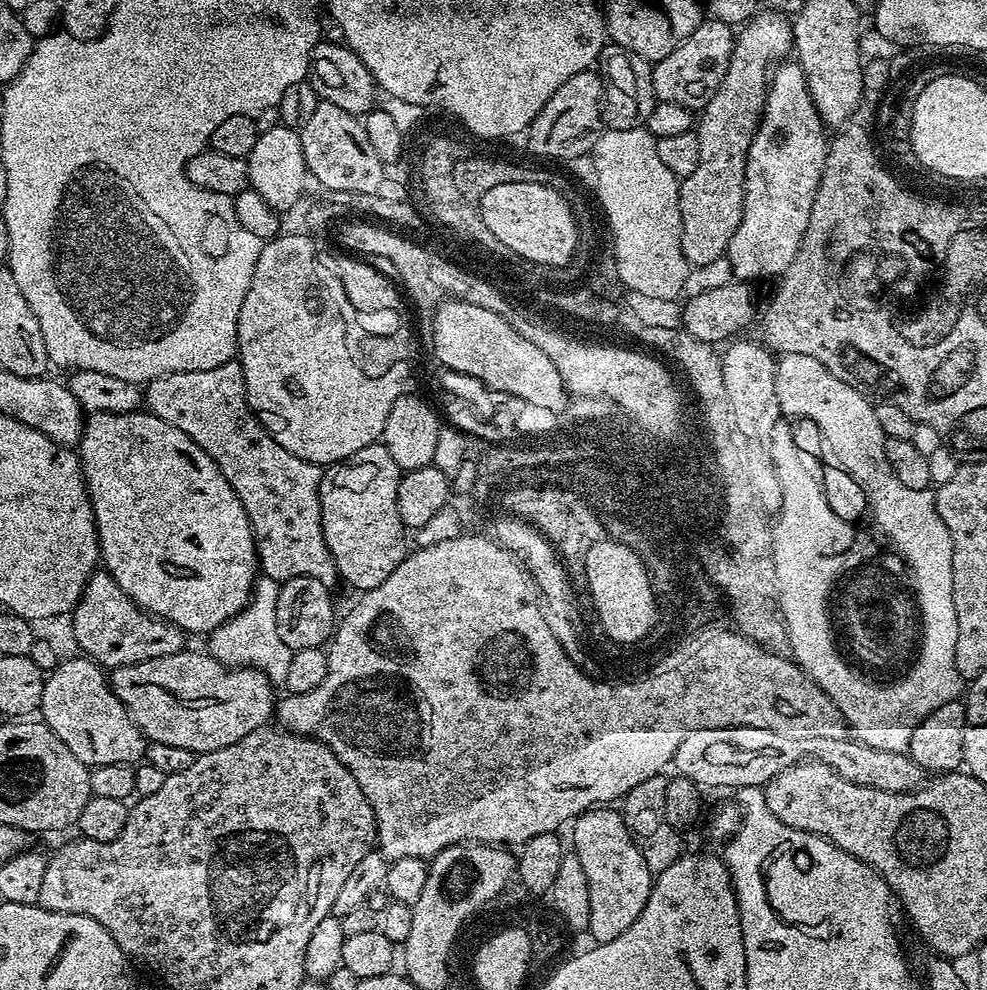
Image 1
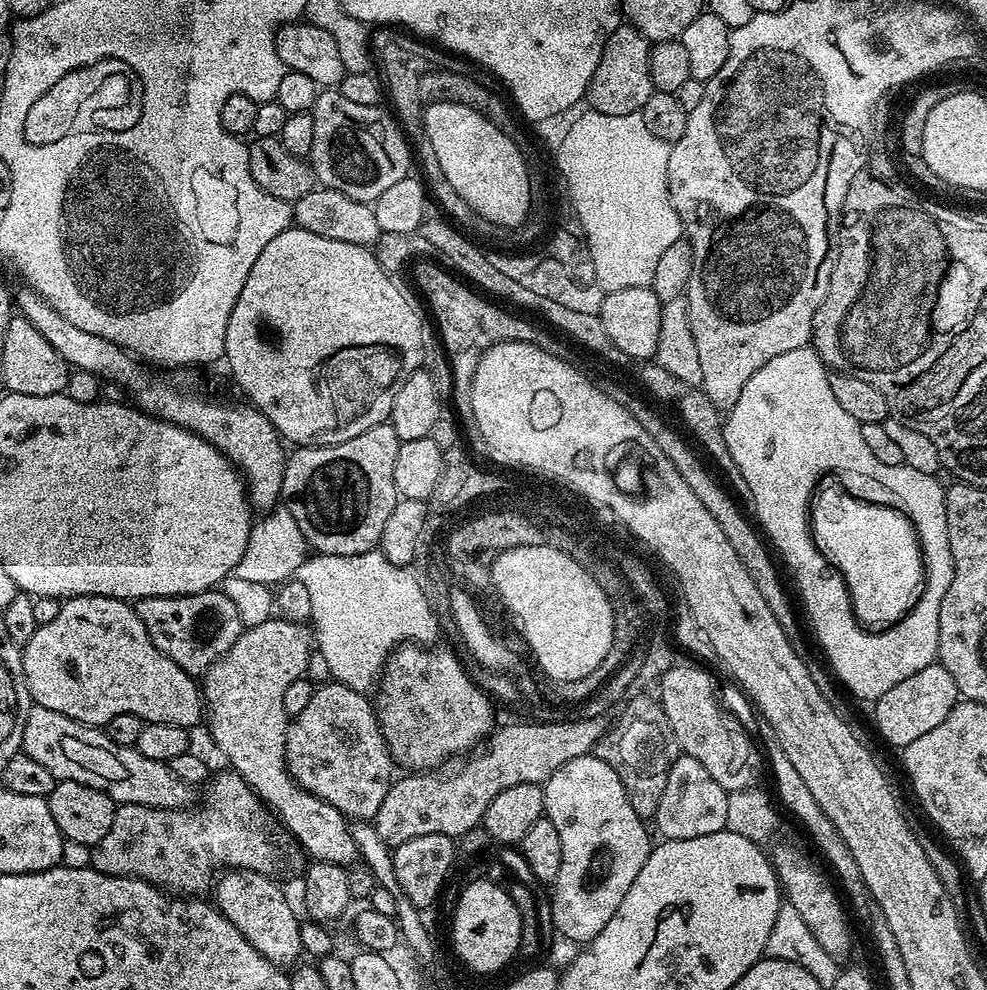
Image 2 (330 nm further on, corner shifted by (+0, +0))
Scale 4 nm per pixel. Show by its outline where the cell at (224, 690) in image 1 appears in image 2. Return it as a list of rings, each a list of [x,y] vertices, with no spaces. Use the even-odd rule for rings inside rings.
[[[271,618],[261,625],[245,627],[238,642],[214,665],[216,685],[206,692],[210,705],[206,724],[208,720],[213,742],[232,759],[231,767],[262,794],[265,805],[280,811],[283,827],[313,856],[313,861],[352,866],[358,860],[358,851],[349,817],[305,790],[289,776],[286,763],[290,723],[286,689],[307,673],[308,651],[313,648],[314,636],[308,624]]]

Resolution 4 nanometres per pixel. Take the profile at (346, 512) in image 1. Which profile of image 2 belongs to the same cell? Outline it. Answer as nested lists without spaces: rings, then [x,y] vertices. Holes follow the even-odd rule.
[[[385,422],[341,444],[297,447],[293,451],[296,453],[287,457],[282,478],[282,500],[317,553],[360,555],[379,545],[398,499],[394,486],[394,458],[398,458],[401,443],[391,423]]]

